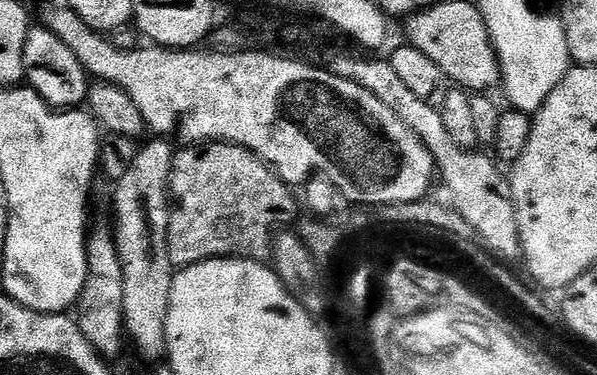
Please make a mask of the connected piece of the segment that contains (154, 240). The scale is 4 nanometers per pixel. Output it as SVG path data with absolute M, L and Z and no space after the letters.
M157 136L152 139L154 142L149 142L144 147L138 149L136 156L133 158L132 164L127 168L127 172L123 172L123 176L116 179L115 186L117 191L113 194L113 210L117 213L117 226L115 225L115 237L117 239L117 255L121 261L123 268L123 308L125 309L125 328L128 337L133 337L133 342L137 345L137 350L145 358L157 358L166 353L165 349L165 321L167 320L167 312L169 311L169 297L171 296L171 284L175 267L169 261L169 216L171 210L171 194L169 191L169 173L173 170L173 155L175 146L172 146L172 141L166 140L164 137Z

